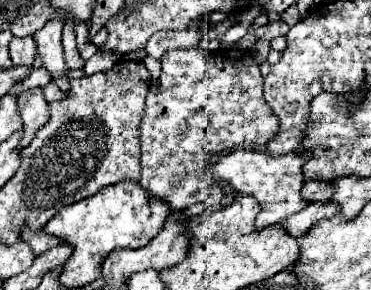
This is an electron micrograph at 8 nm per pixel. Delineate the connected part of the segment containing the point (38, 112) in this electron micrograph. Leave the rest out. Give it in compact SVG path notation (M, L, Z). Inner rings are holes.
M42 88L28 90L18 96L18 114L22 118L20 146L28 146L40 124L48 122L48 102L42 96Z

